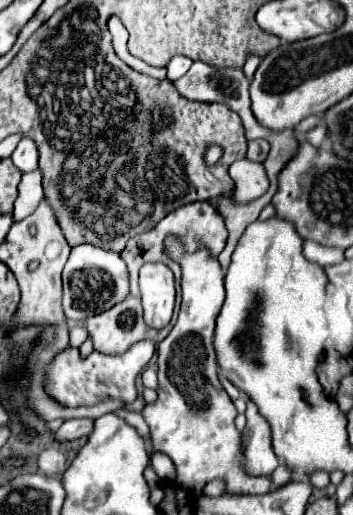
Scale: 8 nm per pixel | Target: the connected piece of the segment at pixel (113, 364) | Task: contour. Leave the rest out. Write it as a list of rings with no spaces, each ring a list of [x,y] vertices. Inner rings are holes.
[[[137,342],[123,356],[107,356],[101,352],[93,352],[89,358],[81,358],[77,348],[69,348],[61,356],[57,356],[55,362],[51,364],[51,370],[47,374],[47,390],[63,406],[95,404],[103,398],[119,398],[129,404],[137,398],[135,388],[137,374],[147,366],[153,354],[155,354],[153,342]]]

